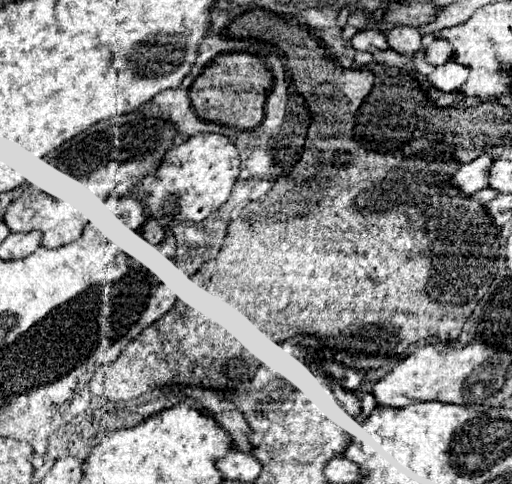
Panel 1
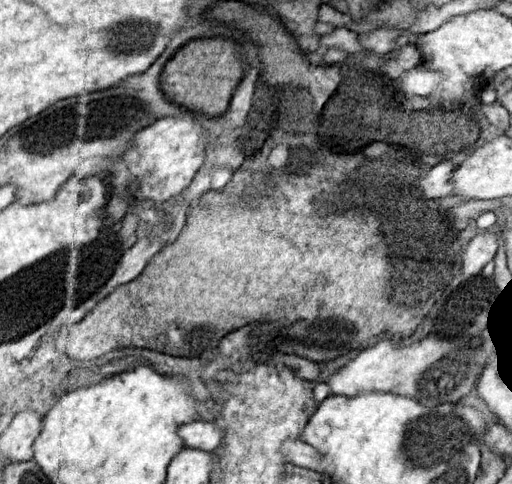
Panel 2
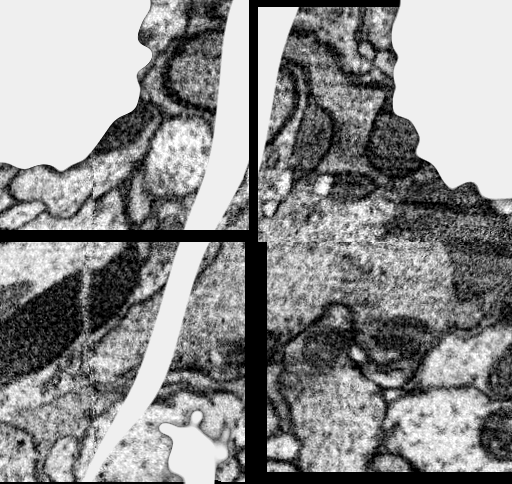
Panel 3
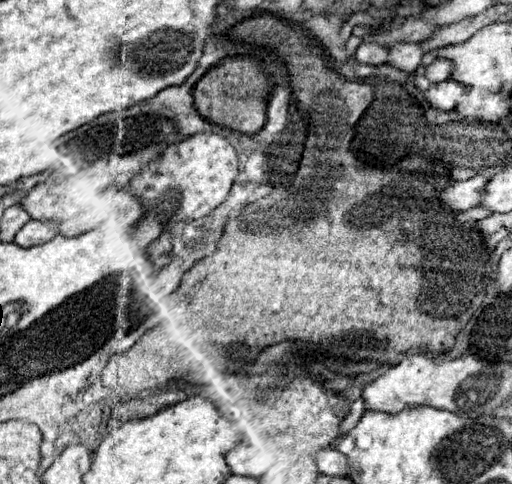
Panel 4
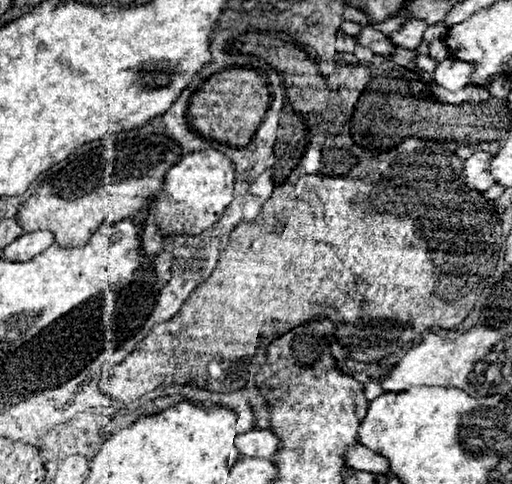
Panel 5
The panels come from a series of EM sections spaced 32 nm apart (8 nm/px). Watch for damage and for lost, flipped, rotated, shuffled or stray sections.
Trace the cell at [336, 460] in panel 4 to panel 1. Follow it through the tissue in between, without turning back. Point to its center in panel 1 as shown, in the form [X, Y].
[338, 471]

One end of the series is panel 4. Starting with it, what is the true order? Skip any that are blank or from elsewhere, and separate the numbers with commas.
4, 1, 2, 5, 3

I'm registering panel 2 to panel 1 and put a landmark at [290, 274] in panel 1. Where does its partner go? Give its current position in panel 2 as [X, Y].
[245, 265]

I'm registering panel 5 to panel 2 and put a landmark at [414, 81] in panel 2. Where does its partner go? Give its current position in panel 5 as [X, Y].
[441, 76]

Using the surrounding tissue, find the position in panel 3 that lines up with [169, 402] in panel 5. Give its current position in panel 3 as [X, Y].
[172, 392]

